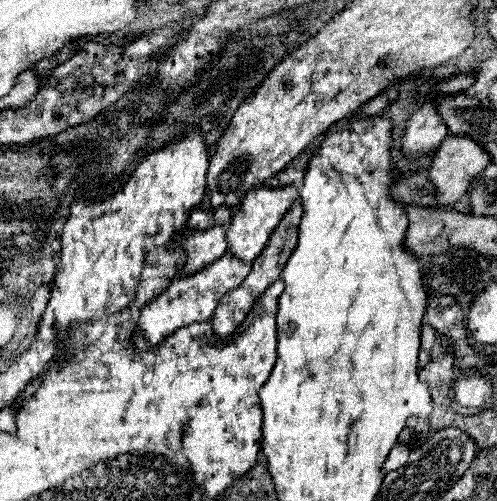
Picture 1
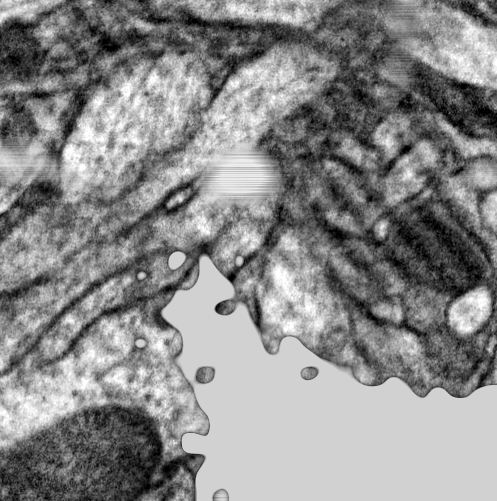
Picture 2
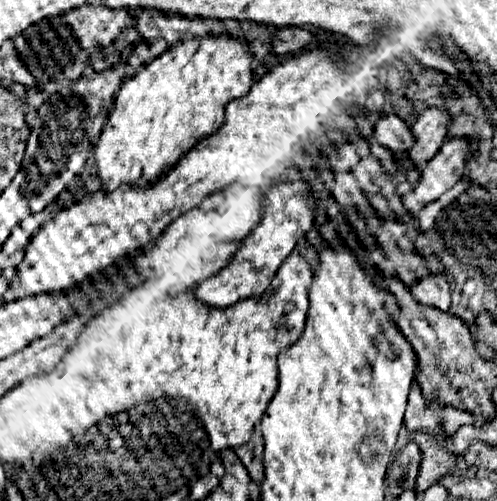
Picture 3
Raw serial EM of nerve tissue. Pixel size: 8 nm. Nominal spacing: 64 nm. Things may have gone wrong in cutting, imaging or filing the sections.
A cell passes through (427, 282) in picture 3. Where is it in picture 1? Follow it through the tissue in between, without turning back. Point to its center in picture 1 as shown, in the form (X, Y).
(428, 339)

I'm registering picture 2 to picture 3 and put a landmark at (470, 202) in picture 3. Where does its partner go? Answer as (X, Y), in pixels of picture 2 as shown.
(422, 215)

